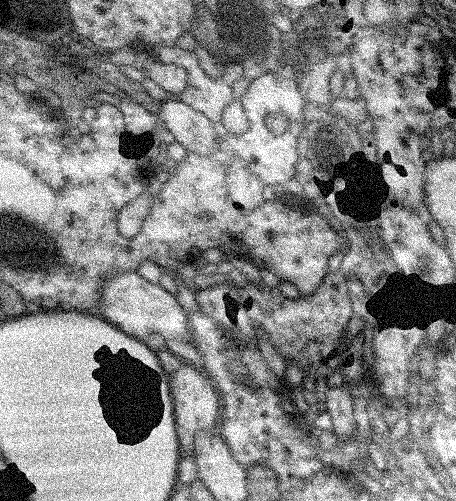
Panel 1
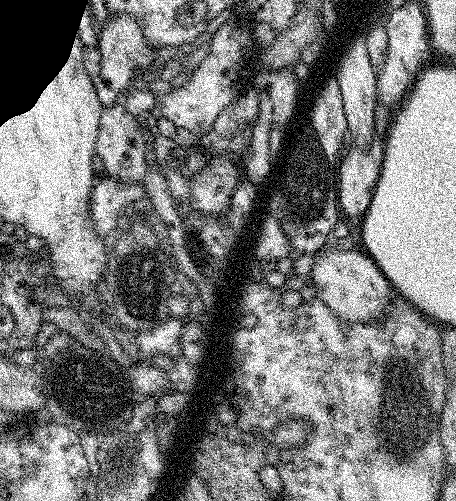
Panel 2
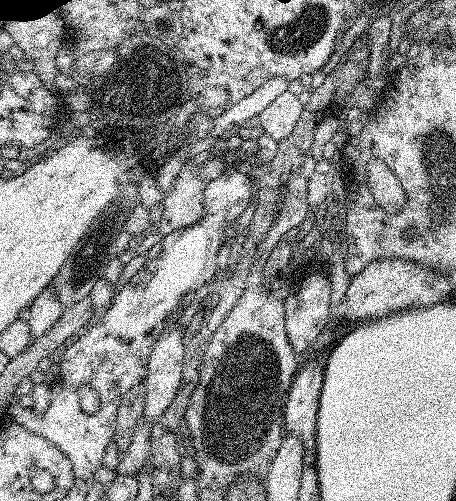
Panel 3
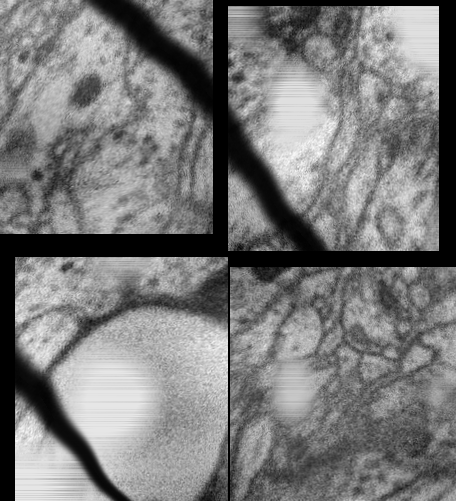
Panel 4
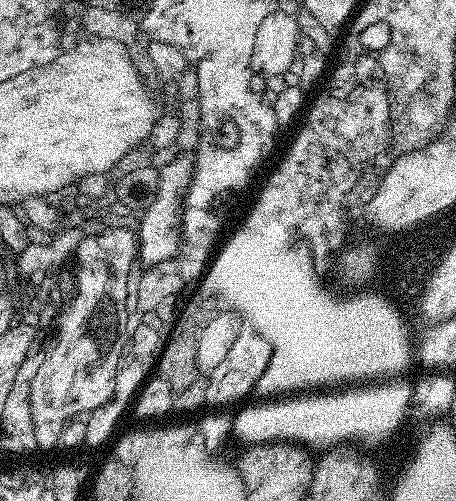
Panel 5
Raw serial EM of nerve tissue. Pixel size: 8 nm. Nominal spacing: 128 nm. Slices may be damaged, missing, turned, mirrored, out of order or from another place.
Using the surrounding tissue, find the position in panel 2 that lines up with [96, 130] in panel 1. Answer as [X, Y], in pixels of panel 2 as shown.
[250, 428]

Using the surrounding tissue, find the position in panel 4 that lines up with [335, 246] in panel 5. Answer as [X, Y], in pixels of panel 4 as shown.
[132, 287]

